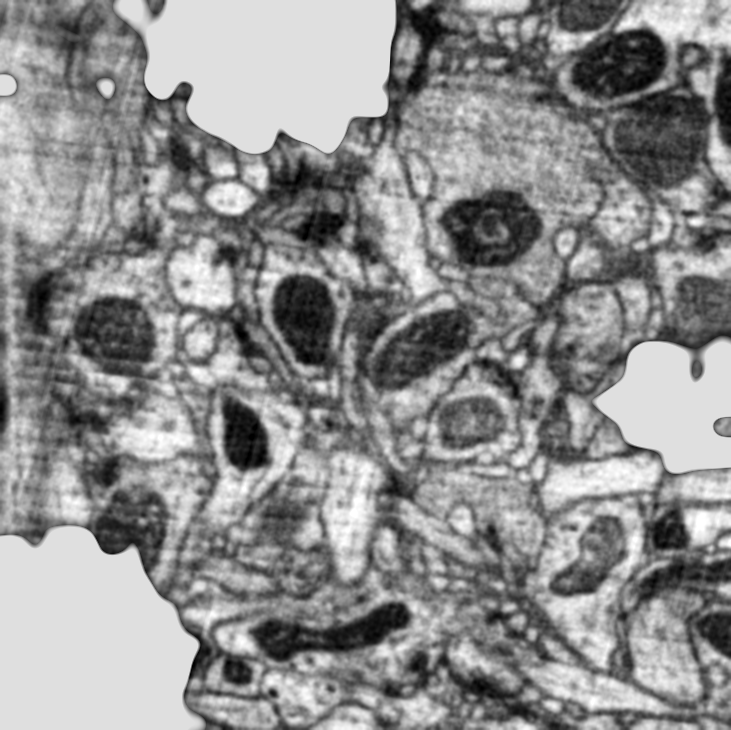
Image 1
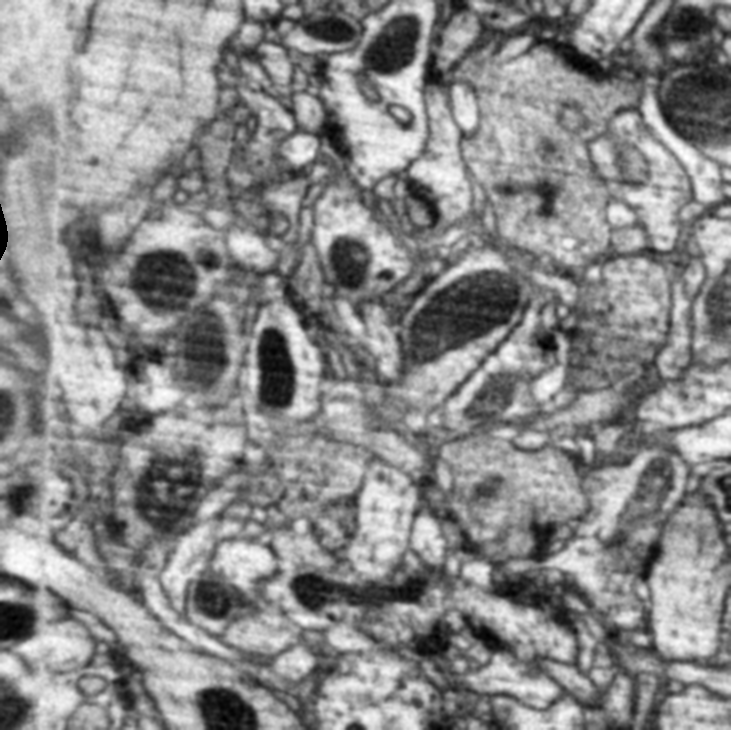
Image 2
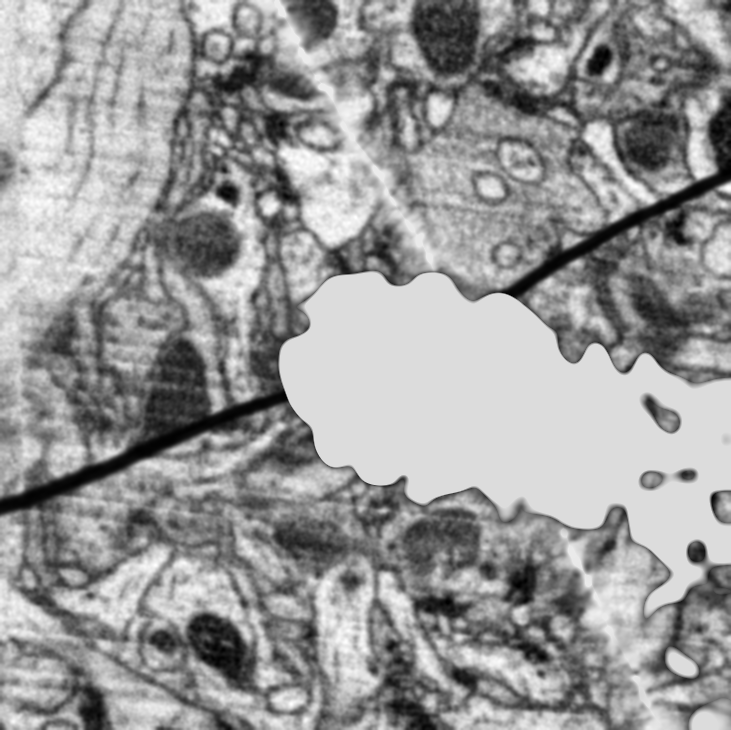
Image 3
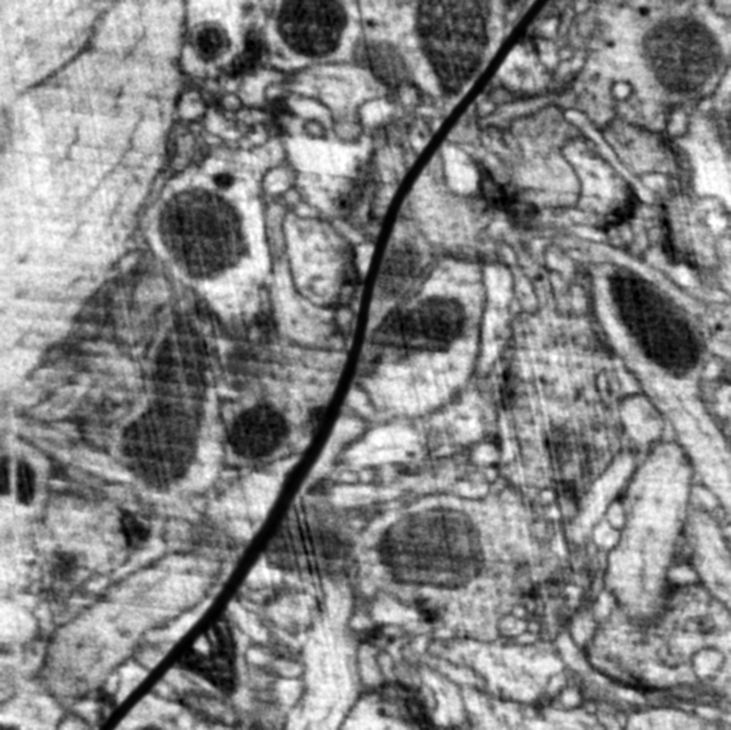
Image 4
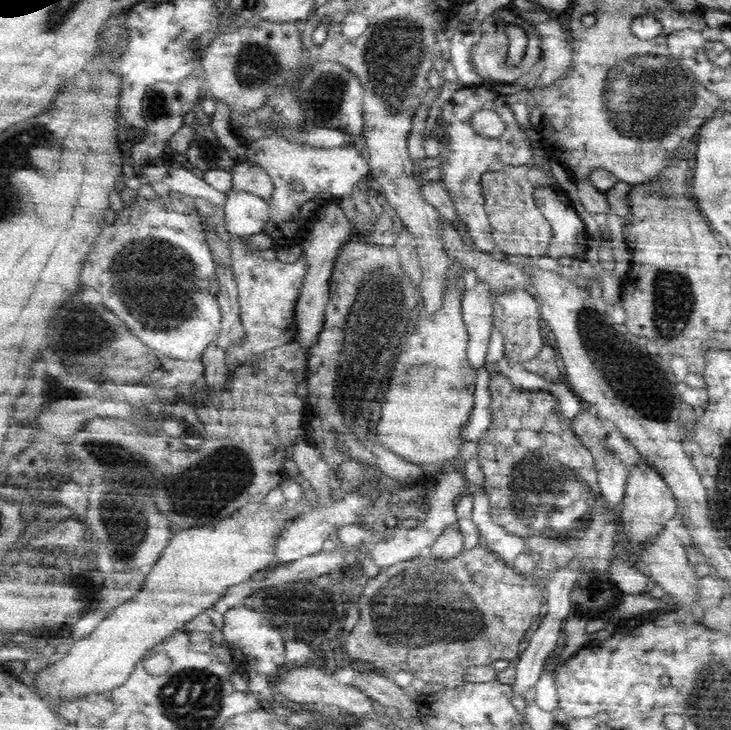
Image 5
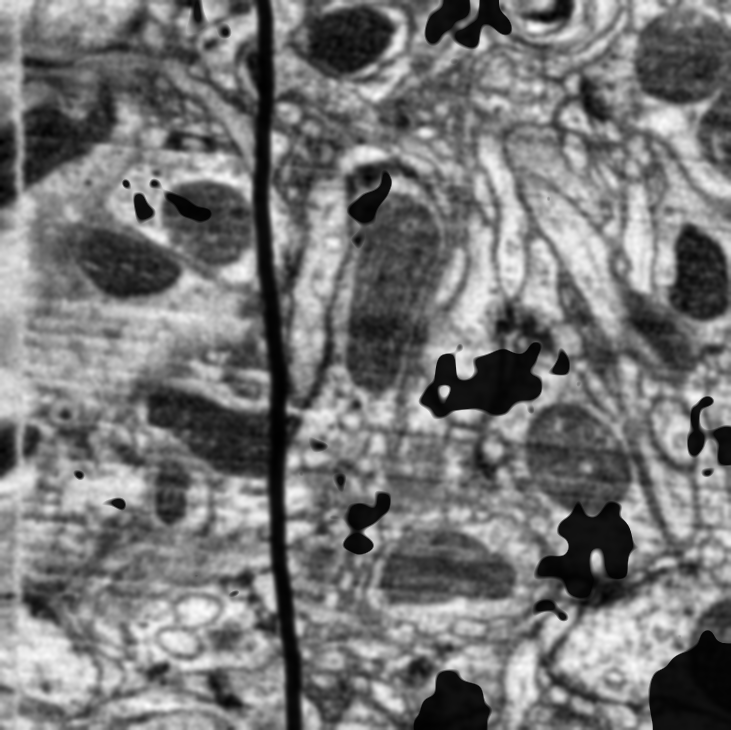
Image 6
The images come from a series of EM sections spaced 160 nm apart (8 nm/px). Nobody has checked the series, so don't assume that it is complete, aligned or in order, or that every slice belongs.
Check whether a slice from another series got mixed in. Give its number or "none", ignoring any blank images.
none

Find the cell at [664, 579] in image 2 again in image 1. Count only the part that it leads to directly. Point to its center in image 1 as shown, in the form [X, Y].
[662, 660]

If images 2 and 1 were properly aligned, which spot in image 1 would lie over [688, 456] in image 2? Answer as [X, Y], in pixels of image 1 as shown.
[650, 486]

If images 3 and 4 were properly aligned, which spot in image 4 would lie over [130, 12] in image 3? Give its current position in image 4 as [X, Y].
[129, 3]

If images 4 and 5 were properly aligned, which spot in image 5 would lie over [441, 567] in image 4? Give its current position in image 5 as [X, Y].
[426, 619]

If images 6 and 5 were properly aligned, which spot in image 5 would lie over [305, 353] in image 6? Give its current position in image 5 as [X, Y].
[293, 404]

